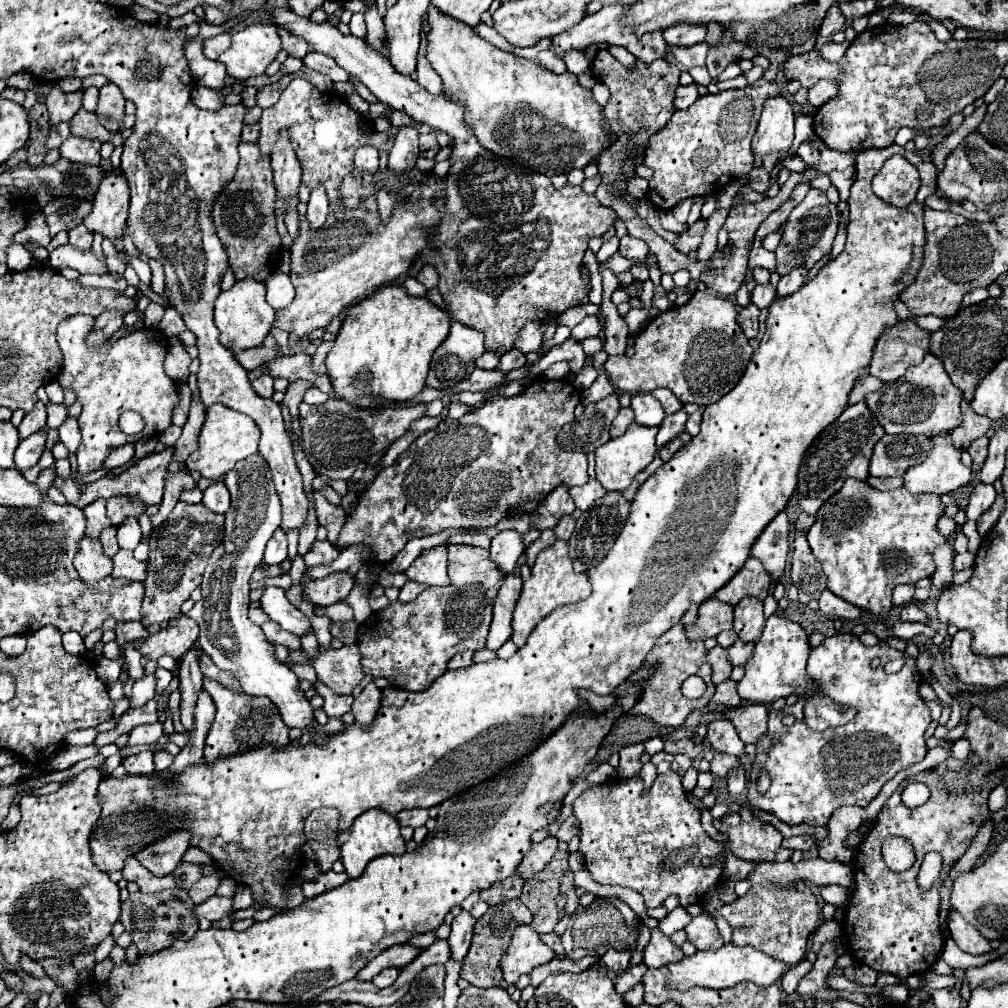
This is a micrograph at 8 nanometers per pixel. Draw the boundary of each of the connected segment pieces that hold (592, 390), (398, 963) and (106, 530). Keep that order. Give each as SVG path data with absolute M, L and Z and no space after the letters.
M599 373L597 379L593 381L593 385L581 393L581 403L583 403L583 405L589 405L589 403L593 403L593 401L599 401L599 399L609 397L611 393L615 393L613 383L609 381L609 377L607 377L605 373Z
M397 945L397 947L391 947L387 951L383 951L381 955L377 955L367 967L363 967L357 975L357 979L361 981L371 981L375 975L379 975L385 967L405 967L409 965L417 955L421 953L419 947L413 947L413 945Z
M109 525L109 527L103 527L101 537L99 537L99 541L103 543L103 549L105 549L105 553L107 553L109 557L113 557L113 555L119 551L119 545L117 545L117 537L115 537L115 533L117 533L117 529Z

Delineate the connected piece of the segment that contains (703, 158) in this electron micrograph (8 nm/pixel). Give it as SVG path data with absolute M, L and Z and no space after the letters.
M759 79L745 89L727 89L717 95L703 95L689 109L675 111L669 123L649 139L645 149L645 165L655 171L649 181L649 201L661 211L669 211L683 199L721 193L721 189L735 177L747 175L755 165L751 139L763 103L779 93L781 89L775 81Z

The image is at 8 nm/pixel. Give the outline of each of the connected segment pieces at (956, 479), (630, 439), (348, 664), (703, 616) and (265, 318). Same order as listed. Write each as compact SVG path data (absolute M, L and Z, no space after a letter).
M949 433L935 435L933 443L935 447L929 457L903 475L903 487L907 487L907 491L913 495L955 493L959 487L969 485L973 479L973 471L961 465L961 451L953 447Z
M633 423L625 435L617 437L617 439L609 439L605 445L601 445L595 451L595 471L597 471L597 481L607 489L607 491L625 491L633 477L643 471L653 459L655 459L655 435L657 435L657 427L643 427L639 423Z
M357 645L341 647L341 649L327 649L321 651L319 657L311 663L317 671L317 677L333 691L341 695L351 695L351 691L361 683L365 677L361 671L361 655Z
M711 597L705 603L701 603L697 621L685 625L685 637L689 641L705 641L709 637L717 637L721 631L731 629L731 625L733 625L733 607Z
M241 279L229 291L221 291L215 299L215 325L219 329L221 345L237 353L243 349L259 347L269 335L275 309L265 301L265 285L255 279Z

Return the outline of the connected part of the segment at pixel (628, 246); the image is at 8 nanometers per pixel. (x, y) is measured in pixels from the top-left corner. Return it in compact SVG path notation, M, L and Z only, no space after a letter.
M631 235L623 237L621 239L621 247L619 247L619 253L631 261L641 261L647 257L649 253L649 247L645 247L645 243L641 243L641 239L635 239Z

